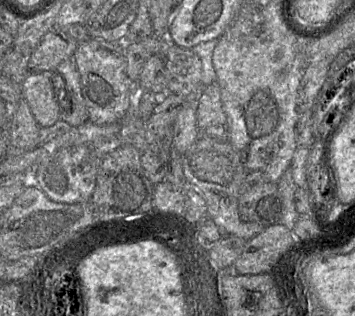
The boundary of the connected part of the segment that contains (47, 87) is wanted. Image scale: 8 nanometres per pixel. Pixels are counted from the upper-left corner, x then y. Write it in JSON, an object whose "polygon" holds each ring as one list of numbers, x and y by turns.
{"polygon":[[55,72,29,73,24,83,21,85,22,99,24,99,29,105,32,115,40,127,50,127,60,119,61,97,59,94,59,88,61,88,61,86,59,85,59,80,63,85,63,80,59,78,58,74,55,74]]}

